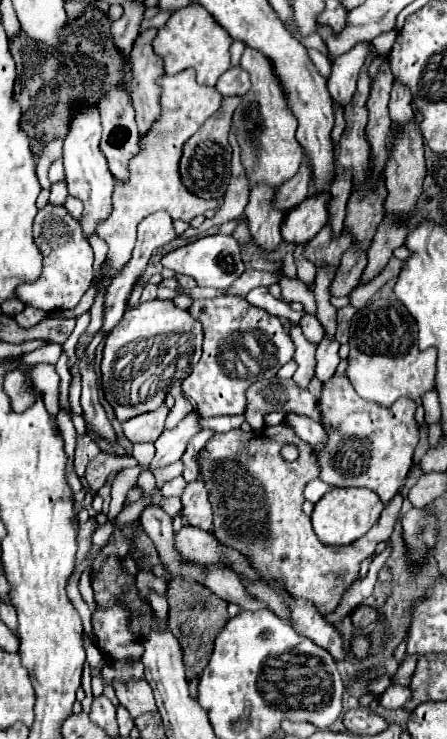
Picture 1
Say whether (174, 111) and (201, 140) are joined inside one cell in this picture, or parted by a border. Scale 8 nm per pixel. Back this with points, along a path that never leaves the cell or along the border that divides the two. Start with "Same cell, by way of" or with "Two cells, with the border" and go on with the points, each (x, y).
Two cells, with the border (222, 200), (206, 200), (190, 193), (180, 179), (179, 162), (182, 158), (184, 143), (220, 109), (223, 96)

